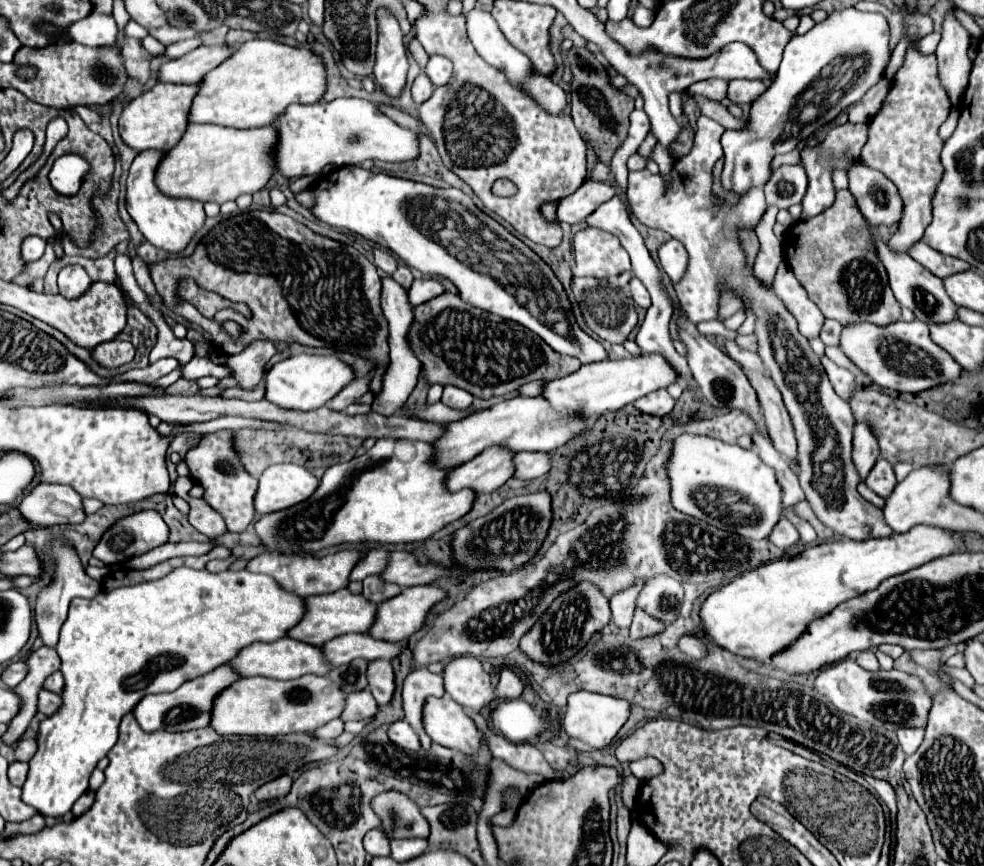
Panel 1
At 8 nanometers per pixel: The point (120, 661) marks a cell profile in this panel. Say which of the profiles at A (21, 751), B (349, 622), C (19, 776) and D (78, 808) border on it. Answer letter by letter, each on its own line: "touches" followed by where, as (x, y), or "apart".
A: touches (34, 752)
B: touches (300, 618)
C: touches (26, 775)
D: touches (77, 799)

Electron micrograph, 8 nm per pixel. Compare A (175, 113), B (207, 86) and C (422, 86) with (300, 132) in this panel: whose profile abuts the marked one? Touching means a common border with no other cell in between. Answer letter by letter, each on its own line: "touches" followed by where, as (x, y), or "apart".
A: apart
B: touches (293, 103)
C: apart

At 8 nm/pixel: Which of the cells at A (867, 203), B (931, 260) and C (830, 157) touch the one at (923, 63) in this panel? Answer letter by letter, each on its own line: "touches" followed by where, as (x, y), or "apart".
A: touches (891, 182)
B: touches (912, 247)
C: touches (864, 142)

